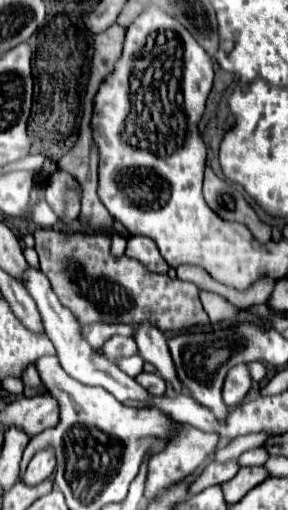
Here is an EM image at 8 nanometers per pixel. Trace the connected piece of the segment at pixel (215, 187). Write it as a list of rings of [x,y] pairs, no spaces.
[[[206,167],[204,173],[204,199],[210,209],[214,209],[222,219],[226,221],[238,221],[250,227],[254,237],[258,241],[266,243],[272,237],[272,229],[268,223],[262,223],[256,215],[256,211],[248,205],[244,193],[236,189],[232,183],[222,181],[214,175],[210,167]]]

